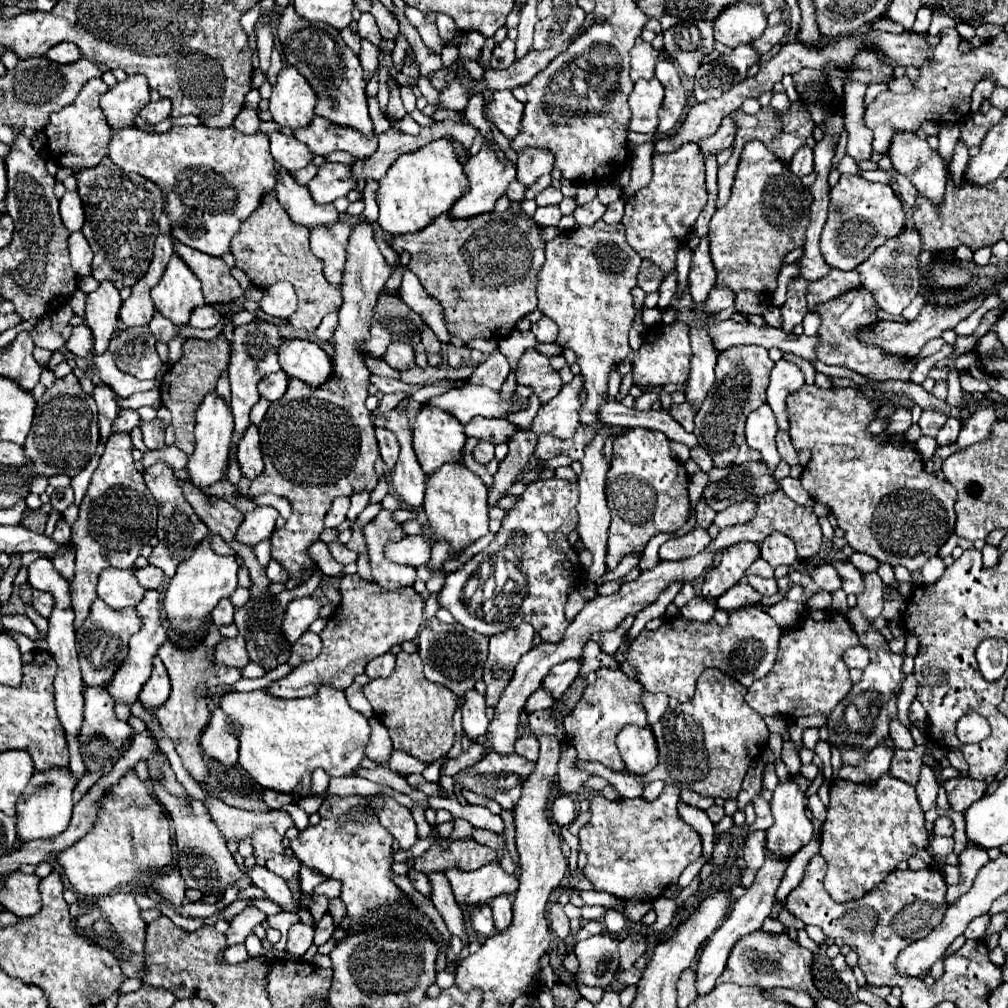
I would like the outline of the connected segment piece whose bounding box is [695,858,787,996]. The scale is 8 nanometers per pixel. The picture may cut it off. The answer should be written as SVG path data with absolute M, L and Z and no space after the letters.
M765 858L765 864L757 870L757 876L753 880L753 884L745 890L745 896L737 898L731 906L731 912L729 916L725 918L725 922L717 928L717 932L707 940L703 952L701 952L701 958L697 962L697 994L699 996L705 996L709 990L713 990L717 978L721 976L721 972L725 970L725 964L727 964L727 958L729 958L729 952L733 948L733 944L749 934L749 932L755 932L755 930L761 930L763 926L763 920L771 914L771 908L775 904L775 890L783 878L783 872L785 872L787 864L781 862L781 860L773 860L773 858Z

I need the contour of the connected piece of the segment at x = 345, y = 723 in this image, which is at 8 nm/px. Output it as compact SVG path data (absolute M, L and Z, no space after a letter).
M321 688L313 698L295 698L283 700L265 694L265 690L255 692L229 692L221 696L221 708L229 714L231 720L241 724L239 734L239 764L263 786L269 790L311 796L311 776L315 768L323 768L329 776L355 776L355 770L361 768L365 750L369 744L371 728L369 720L355 712L345 694L335 688Z

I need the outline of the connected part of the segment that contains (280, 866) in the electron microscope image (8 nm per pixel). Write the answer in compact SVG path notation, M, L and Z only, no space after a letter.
M279 854L275 856L273 860L269 860L267 868L271 872L275 872L277 876L281 876L285 882L291 882L291 880L299 880L299 872L301 872L301 862L295 858L295 856L285 856L285 854Z

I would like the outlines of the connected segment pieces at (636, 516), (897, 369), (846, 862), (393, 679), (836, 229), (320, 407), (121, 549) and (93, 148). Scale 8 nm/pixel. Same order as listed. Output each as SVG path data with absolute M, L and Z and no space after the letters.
M631 428L613 442L613 462L607 472L607 502L611 510L607 568L615 570L625 556L641 554L657 532L677 532L689 520L689 474L669 452L669 440L655 430Z
M851 290L835 300L829 300L827 304L821 304L815 308L815 312L821 314L821 328L819 328L819 336L821 336L821 346L817 348L817 358L825 364L833 364L833 366L847 366L855 372L859 372L861 376L869 378L869 380L909 380L911 370L915 368L915 358L897 358L897 356L885 356L879 348L875 346L865 346L855 338L855 332L859 326L867 326L871 322L877 320L877 310L879 306L875 304L873 296L863 290Z
M885 774L873 784L855 784L849 780L835 780L829 788L831 804L827 820L821 830L821 856L825 858L829 870L825 876L825 890L835 902L857 900L865 892L873 890L885 880L885 876L895 870L901 860L909 860L917 850L925 848L925 812L917 800L915 788L903 780L895 780Z
M417 652L397 654L397 666L389 678L375 678L363 686L363 696L371 702L377 718L389 730L393 748L409 752L421 762L439 760L453 746L451 718L457 708L457 696L441 684L433 684L423 676L423 664Z
M843 174L837 186L831 188L829 198L829 218L821 234L821 254L831 268L857 268L877 246L885 244L893 236L899 236L905 228L903 204L889 184L877 184L861 176Z
M361 222L351 230L349 246L347 246L347 266L345 266L345 278L343 278L343 304L339 310L339 326L333 336L333 374L335 378L319 388L311 388L303 384L301 380L289 378L289 388L283 394L281 400L273 402L259 426L261 434L261 452L265 470L251 482L249 494L259 496L265 492L283 496L291 504L291 516L287 522L293 522L293 530L277 528L273 532L271 540L271 558L277 560L287 572L291 580L297 580L303 584L303 572L309 570L315 562L309 556L309 548L313 542L319 540L319 534L325 530L325 514L331 506L331 502L337 496L351 496L359 490L373 490L377 486L377 474L375 474L375 460L379 458L379 446L375 440L375 426L371 422L371 412L365 408L367 400L367 388L369 388L369 370L363 364L361 352L353 348L357 340L365 340L369 336L369 324L371 314L375 308L375 302L379 298L379 290L385 286L389 276L393 274L393 266L389 266L379 252L379 246L373 236L373 228L369 222Z
M113 432L105 444L105 452L99 460L97 470L93 472L91 484L79 508L79 518L73 524L73 544L77 546L75 554L75 580L71 584L75 628L81 628L89 616L93 600L97 600L97 576L103 568L131 568L139 556L141 546L149 542L157 526L157 504L153 494L143 482L143 474L135 468L133 460L133 442L127 432Z
M101 78L89 80L73 104L65 106L59 112L53 112L49 118L49 124L45 126L47 136L47 154L49 160L61 168L71 168L75 172L83 168L97 166L103 158L109 156L109 140L111 140L111 128L107 126L107 120L99 108L99 98L107 92L107 84Z

